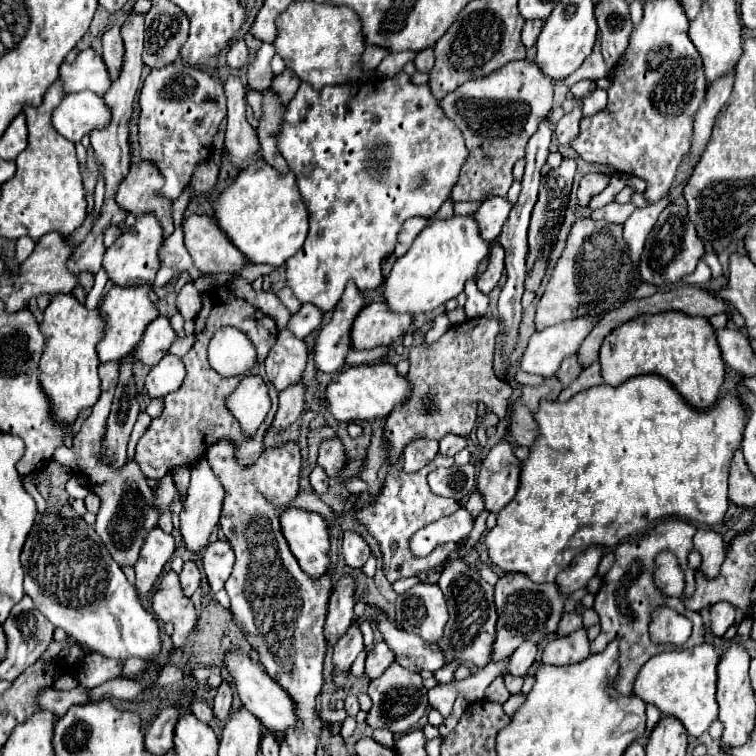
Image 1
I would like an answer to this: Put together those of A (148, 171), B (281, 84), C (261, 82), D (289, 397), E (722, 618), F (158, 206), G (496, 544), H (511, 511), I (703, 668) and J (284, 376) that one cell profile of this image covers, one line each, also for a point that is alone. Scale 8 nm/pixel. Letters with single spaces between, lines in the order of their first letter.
A F
B
C
D
E
G H
I
J

